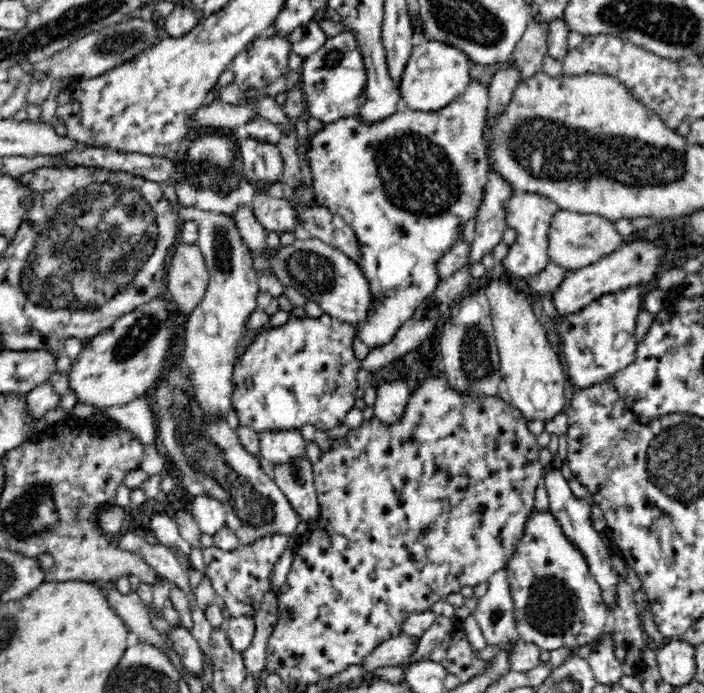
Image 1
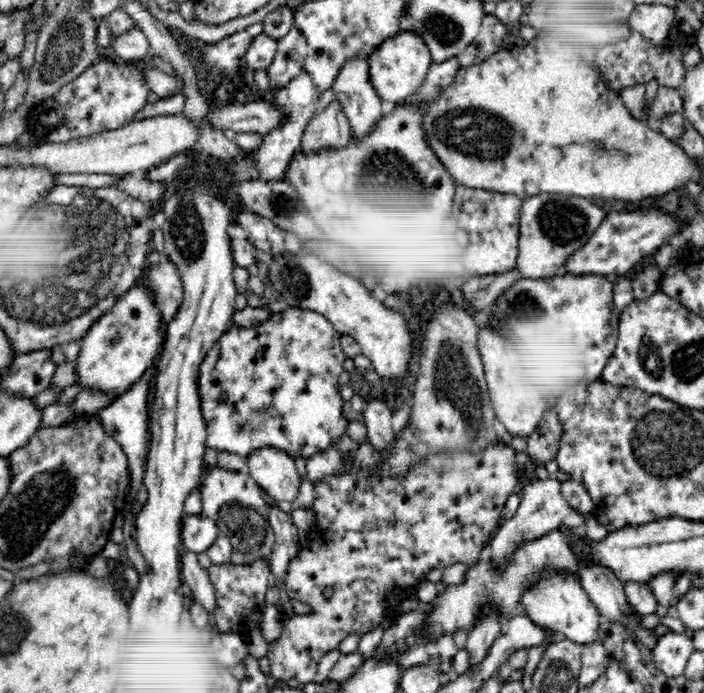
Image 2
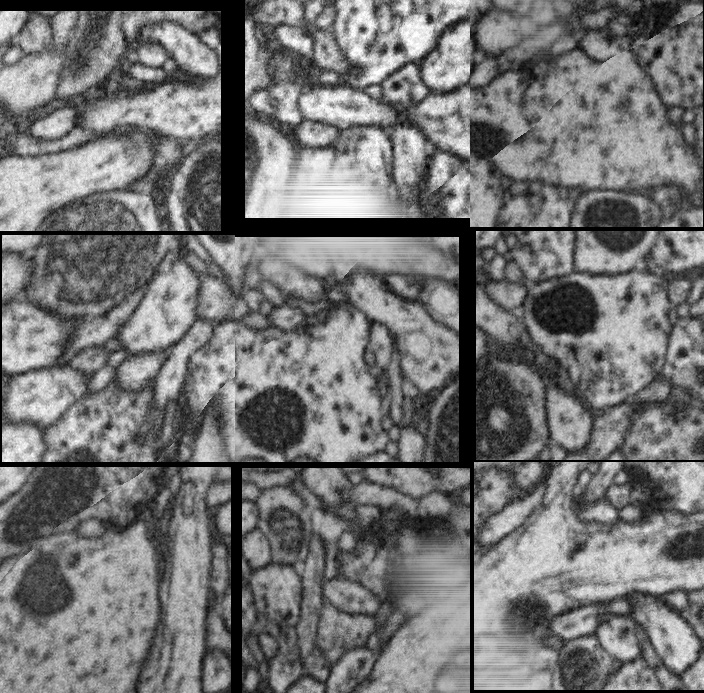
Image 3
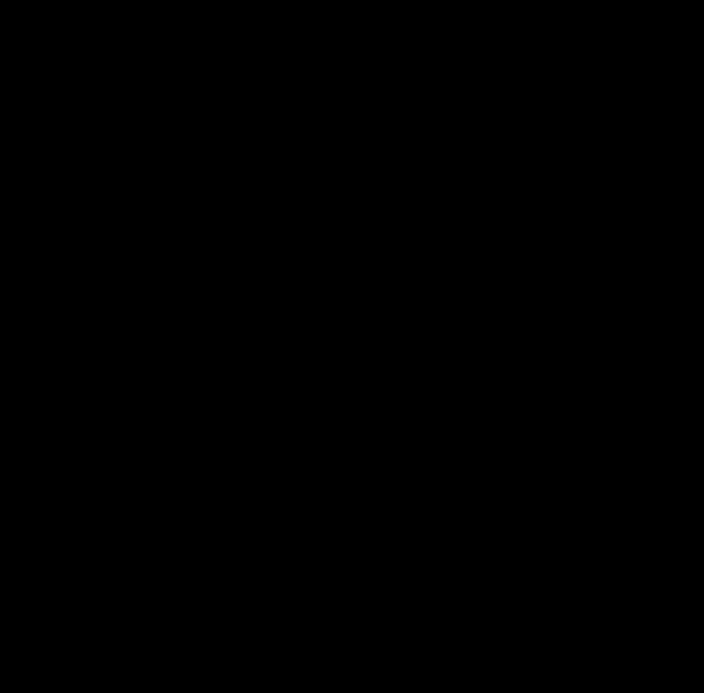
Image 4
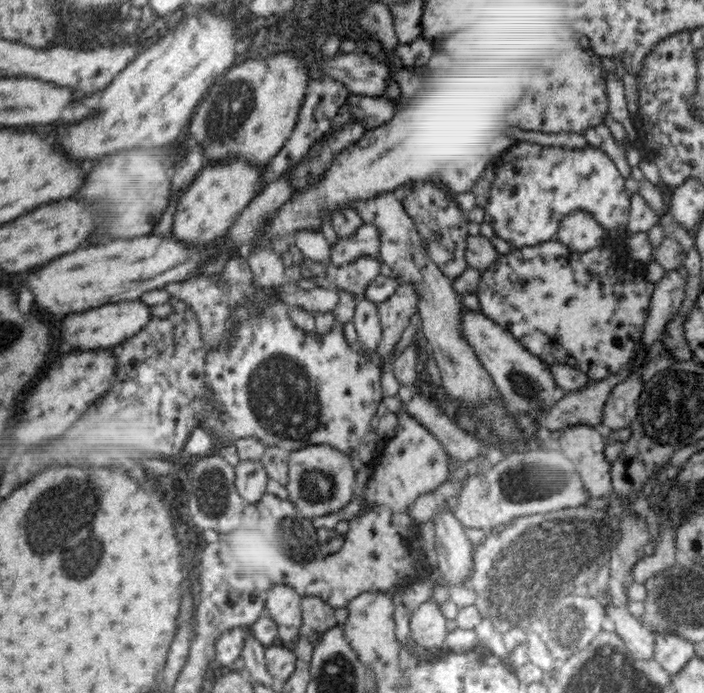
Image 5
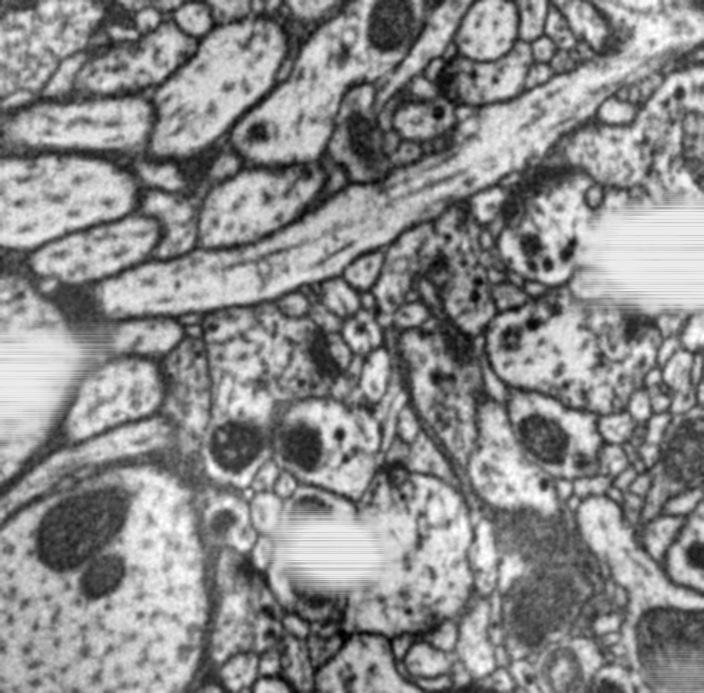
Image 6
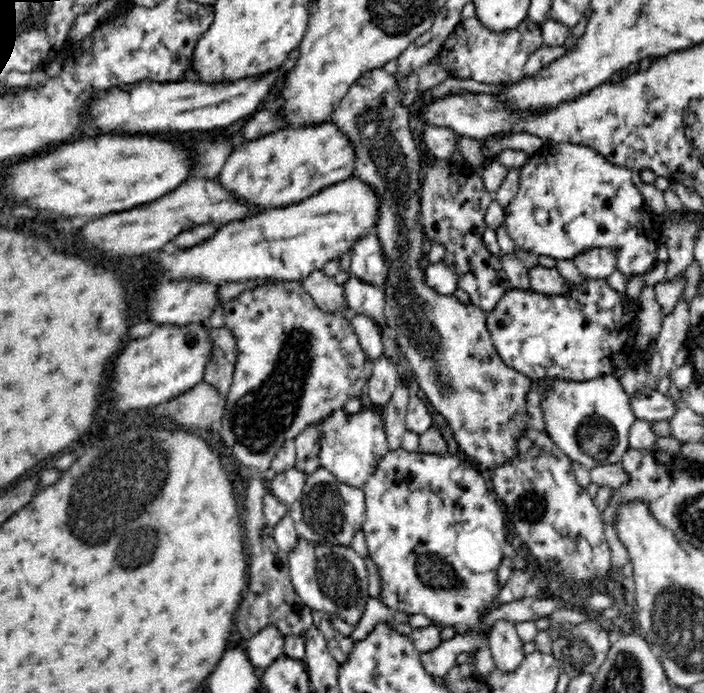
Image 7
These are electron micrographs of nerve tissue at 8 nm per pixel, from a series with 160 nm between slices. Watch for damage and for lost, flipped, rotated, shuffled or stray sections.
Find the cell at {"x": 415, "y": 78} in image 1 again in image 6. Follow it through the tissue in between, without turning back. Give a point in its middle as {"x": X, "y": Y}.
{"x": 489, "y": 30}

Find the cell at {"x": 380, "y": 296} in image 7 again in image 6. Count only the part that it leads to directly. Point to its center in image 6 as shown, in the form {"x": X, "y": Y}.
{"x": 336, "y": 294}

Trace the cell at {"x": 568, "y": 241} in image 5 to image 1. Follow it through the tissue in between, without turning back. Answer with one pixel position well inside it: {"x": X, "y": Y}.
{"x": 576, "y": 240}

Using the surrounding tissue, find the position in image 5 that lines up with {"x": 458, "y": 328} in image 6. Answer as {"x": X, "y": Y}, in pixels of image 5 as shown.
{"x": 447, "y": 290}

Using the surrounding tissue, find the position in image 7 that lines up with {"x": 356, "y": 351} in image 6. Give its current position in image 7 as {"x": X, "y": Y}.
{"x": 366, "y": 330}

